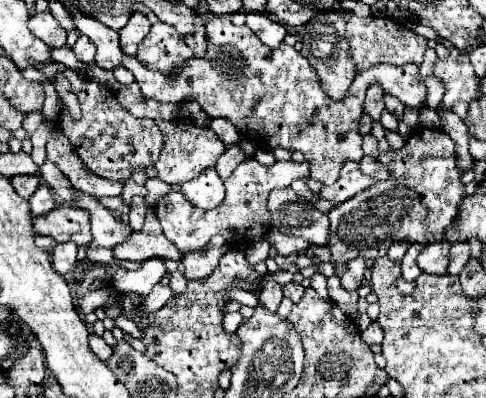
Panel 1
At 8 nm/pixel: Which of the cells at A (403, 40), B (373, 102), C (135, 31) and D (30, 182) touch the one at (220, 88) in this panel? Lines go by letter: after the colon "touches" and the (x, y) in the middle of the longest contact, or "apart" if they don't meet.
A: touches (389, 64)
B: touches (367, 87)
C: touches (121, 47)
D: apart

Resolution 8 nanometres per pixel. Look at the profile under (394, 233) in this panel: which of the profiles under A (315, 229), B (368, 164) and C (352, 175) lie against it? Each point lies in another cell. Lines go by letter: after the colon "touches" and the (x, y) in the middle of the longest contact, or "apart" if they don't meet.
A: touches (328, 229)
B: touches (388, 169)
C: touches (354, 194)

